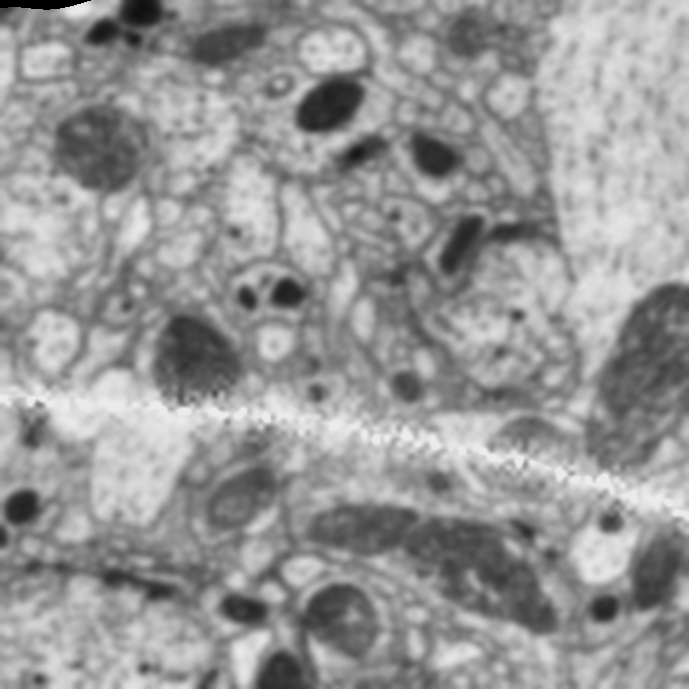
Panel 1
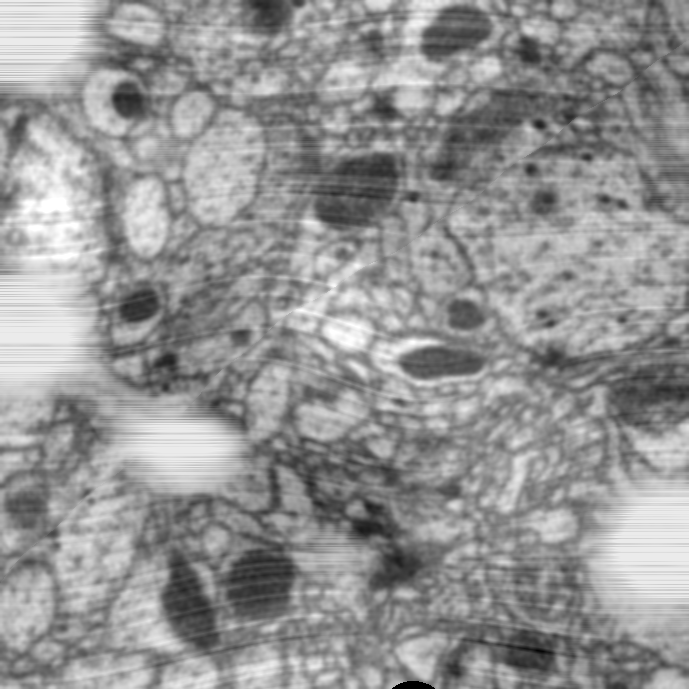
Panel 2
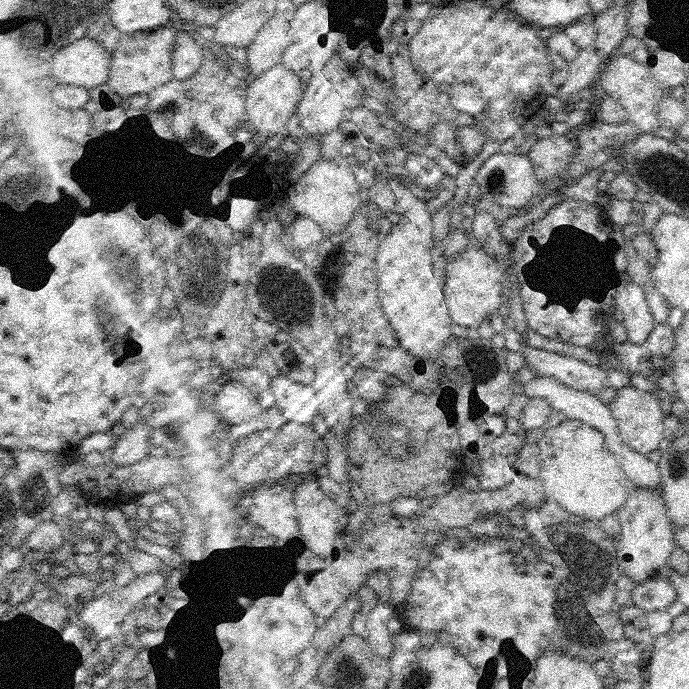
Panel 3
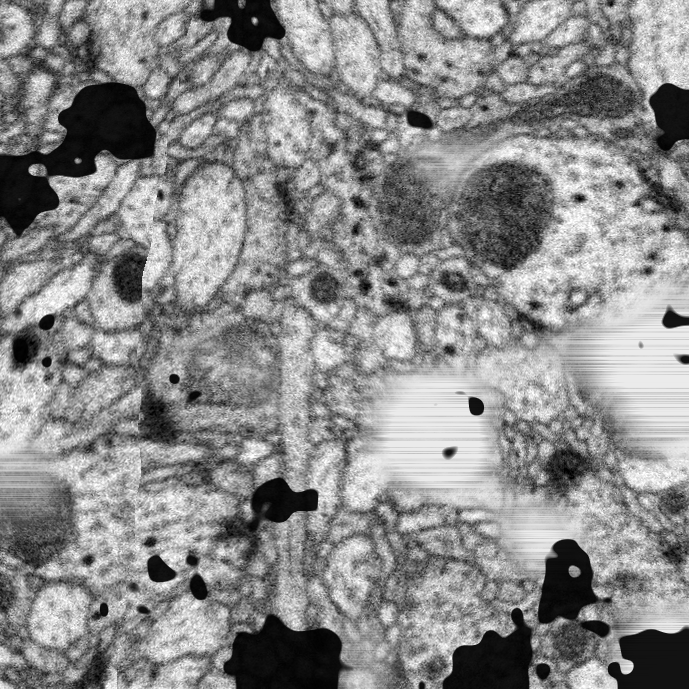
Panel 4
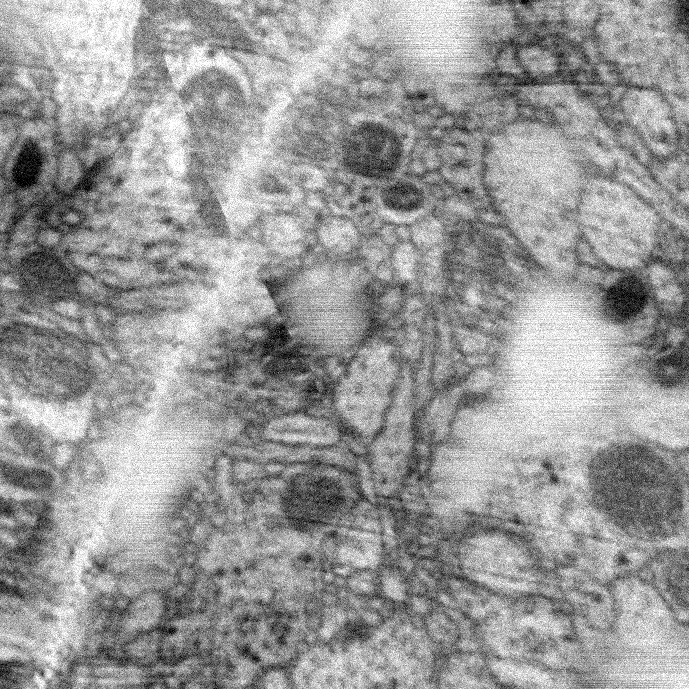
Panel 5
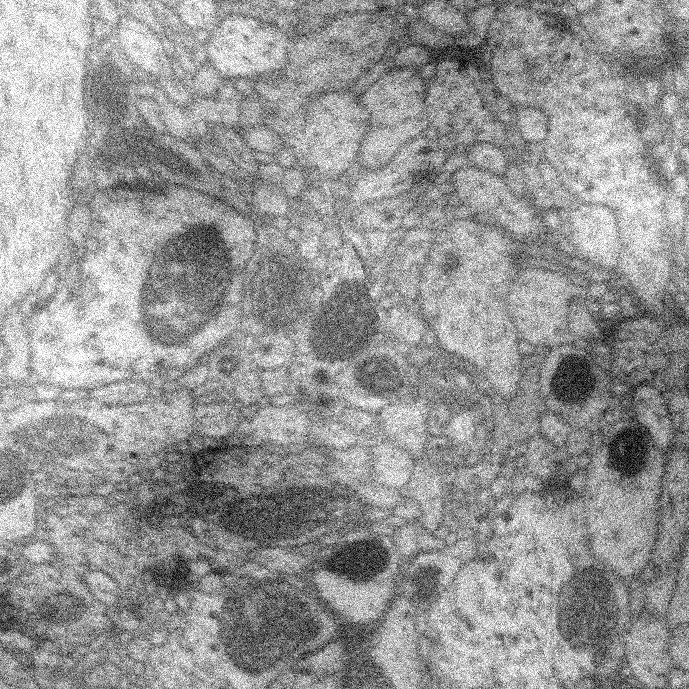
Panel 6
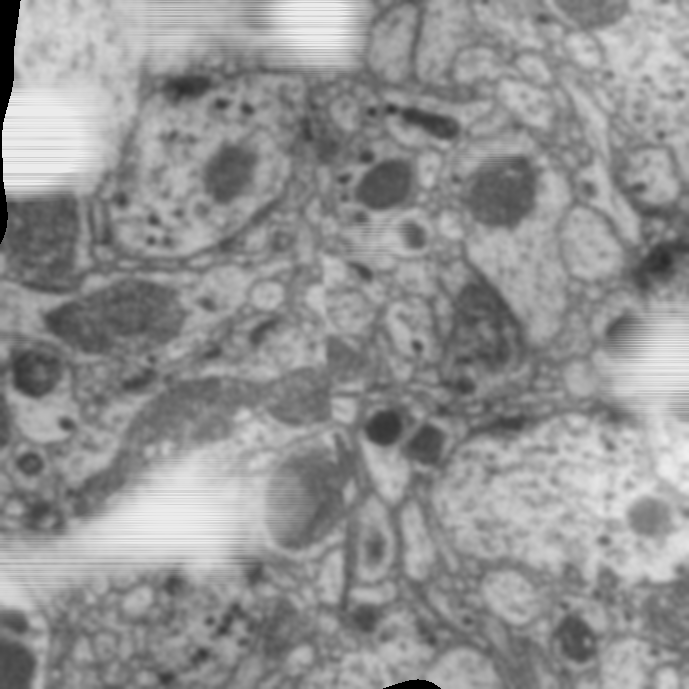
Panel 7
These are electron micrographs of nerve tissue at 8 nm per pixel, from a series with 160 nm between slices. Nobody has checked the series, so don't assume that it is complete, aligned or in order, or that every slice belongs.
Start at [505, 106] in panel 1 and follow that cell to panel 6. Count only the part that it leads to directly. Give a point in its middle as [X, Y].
[141, 46]

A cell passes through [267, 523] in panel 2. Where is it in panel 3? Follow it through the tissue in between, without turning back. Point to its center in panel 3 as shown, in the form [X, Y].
[289, 626]

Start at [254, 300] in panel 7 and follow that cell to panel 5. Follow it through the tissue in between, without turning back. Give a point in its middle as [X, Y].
[283, 234]

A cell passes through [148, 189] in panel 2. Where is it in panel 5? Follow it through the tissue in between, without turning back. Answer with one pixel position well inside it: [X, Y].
[619, 227]

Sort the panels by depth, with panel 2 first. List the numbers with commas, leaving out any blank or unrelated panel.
2, 3, 4, 5, 6, 7, 1

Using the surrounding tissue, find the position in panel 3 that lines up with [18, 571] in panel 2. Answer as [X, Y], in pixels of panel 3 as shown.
[567, 630]

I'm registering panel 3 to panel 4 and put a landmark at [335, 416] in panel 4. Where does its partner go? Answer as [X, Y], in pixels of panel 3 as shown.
[313, 481]

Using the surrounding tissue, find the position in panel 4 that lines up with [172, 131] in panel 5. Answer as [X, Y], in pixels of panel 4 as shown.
[579, 172]

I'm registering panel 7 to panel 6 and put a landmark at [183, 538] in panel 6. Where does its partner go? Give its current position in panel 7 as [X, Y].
[234, 424]

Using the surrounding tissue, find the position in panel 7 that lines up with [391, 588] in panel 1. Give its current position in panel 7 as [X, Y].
[263, 454]

